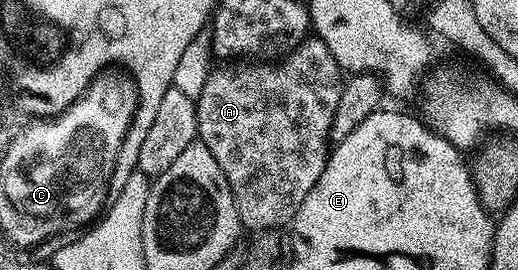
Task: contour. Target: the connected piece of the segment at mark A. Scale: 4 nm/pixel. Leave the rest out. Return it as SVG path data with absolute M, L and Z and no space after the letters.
M306 37L293 49L287 51L290 52L279 63L238 63L239 61L234 61L229 65L218 65L222 67L215 66L211 70L208 79L204 81L204 90L202 90L200 97L196 100L198 108L198 139L204 145L208 145L208 153L212 153L212 157L216 157L216 165L220 165L220 169L228 181L228 189L232 189L232 197L238 210L238 220L242 222L243 228L247 232L250 231L250 233L273 231L293 224L294 215L300 209L304 197L308 197L312 185L316 185L320 173L326 167L330 130L332 129L336 105L339 104L344 84L344 72L339 67L336 57L332 57L328 45L324 45L324 41L320 41L316 37Z

